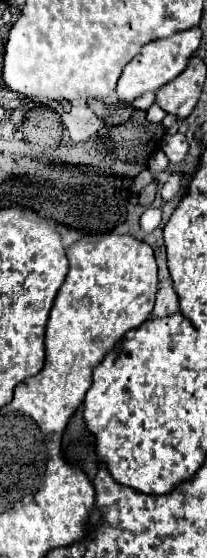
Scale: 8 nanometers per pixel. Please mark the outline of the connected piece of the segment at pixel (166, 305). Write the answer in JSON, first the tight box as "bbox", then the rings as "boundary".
{"bbox":[153,286,179,318],"boundary":[[[169,286],[169,288],[159,288],[153,316],[155,316],[155,318],[165,318],[165,316],[175,314],[177,310],[179,310],[179,304],[177,304],[177,294],[175,294],[175,290],[173,290],[171,286]]]}

